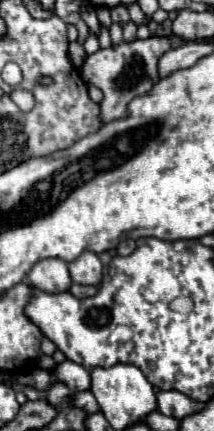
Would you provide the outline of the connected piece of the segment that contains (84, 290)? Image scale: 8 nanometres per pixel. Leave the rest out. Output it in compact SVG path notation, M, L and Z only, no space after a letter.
M73 283L71 289L69 289L77 299L83 299L83 297L93 297L97 293L97 287L95 285L77 285Z

